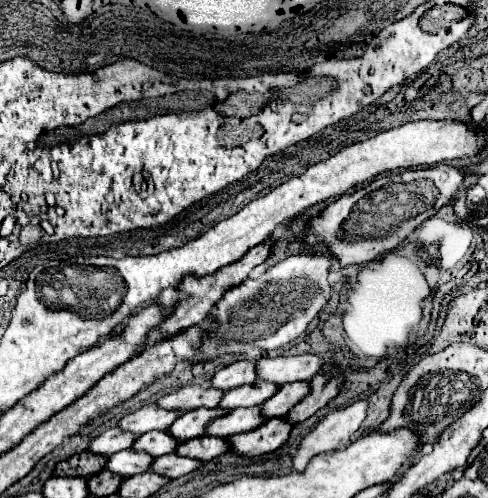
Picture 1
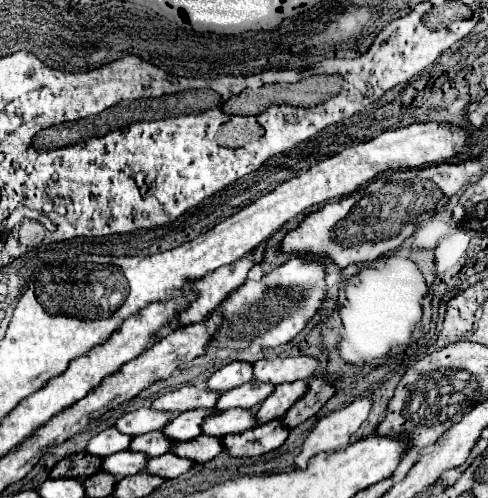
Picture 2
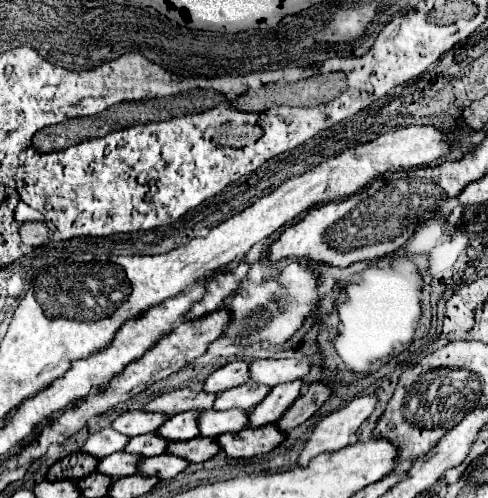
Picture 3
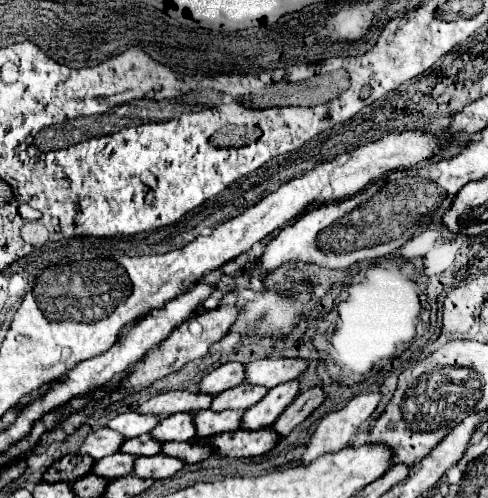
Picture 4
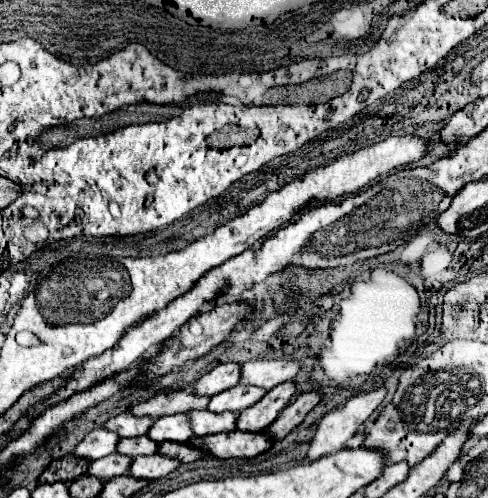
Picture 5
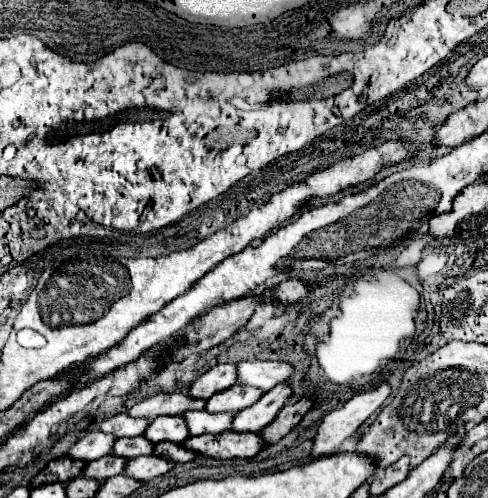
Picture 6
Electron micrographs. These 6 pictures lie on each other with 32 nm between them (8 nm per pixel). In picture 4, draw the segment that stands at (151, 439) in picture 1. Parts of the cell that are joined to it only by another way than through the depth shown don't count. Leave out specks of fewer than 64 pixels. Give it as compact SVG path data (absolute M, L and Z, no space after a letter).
M144 434L144 436L124 440L120 446L120 452L132 454L132 456L154 456L160 452L160 448L162 444L158 440L152 440L152 436Z

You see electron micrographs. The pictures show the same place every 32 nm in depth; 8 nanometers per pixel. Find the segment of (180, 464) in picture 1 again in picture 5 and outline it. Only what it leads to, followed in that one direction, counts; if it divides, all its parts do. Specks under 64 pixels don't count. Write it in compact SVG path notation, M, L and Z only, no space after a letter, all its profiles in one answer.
M160 454L138 456L138 458L132 460L132 464L128 468L128 474L132 478L138 478L138 480L154 480L154 478L168 476L178 466L180 466L180 462L172 460L168 456L160 456Z

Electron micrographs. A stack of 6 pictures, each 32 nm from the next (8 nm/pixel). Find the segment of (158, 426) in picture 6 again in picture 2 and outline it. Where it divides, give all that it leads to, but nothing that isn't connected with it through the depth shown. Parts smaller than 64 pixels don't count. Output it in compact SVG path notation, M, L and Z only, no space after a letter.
M208 410L182 412L162 428L162 434L174 442L192 440L192 438L202 434L200 432L200 420L204 420L204 416L208 416Z

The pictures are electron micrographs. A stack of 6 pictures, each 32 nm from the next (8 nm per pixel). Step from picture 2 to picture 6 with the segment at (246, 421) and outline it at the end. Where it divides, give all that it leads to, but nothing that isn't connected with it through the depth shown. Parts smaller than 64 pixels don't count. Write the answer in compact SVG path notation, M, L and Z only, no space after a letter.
M204 410L198 412L184 412L182 414L188 426L190 436L200 436L200 434L218 434L230 430L232 424L232 414L208 414Z

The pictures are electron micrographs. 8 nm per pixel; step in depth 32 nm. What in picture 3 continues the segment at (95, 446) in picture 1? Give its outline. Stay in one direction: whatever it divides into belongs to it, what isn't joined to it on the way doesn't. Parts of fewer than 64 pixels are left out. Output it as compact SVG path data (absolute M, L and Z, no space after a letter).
M104 428L104 430L88 436L88 440L82 446L82 452L100 460L100 458L110 456L114 452L120 452L126 442L128 442L128 436L116 432L114 428Z

